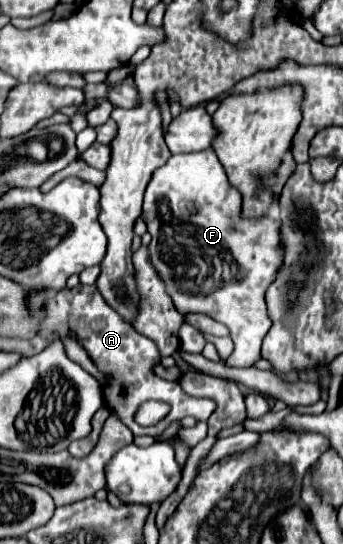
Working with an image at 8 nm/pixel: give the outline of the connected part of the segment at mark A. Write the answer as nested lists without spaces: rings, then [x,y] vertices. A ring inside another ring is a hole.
[[[79,284],[75,288],[63,288],[61,292],[55,292],[53,296],[49,296],[47,316],[41,322],[41,334],[45,338],[53,340],[53,336],[61,336],[65,328],[83,344],[83,348],[87,350],[91,360],[99,366],[99,370],[105,372],[105,376],[107,376],[105,404],[113,412],[117,412],[121,416],[121,420],[125,420],[125,426],[135,436],[143,436],[143,434],[161,436],[173,420],[181,420],[185,416],[193,416],[197,420],[207,420],[213,414],[213,410],[215,410],[213,400],[187,396],[185,392],[181,392],[179,382],[167,382],[153,374],[153,364],[159,362],[157,346],[149,338],[141,336],[127,320],[123,320],[103,300],[101,292],[95,286]],[[149,400],[165,402],[171,406],[171,410],[157,426],[143,428],[135,422],[135,412],[143,402],[149,402]]]

